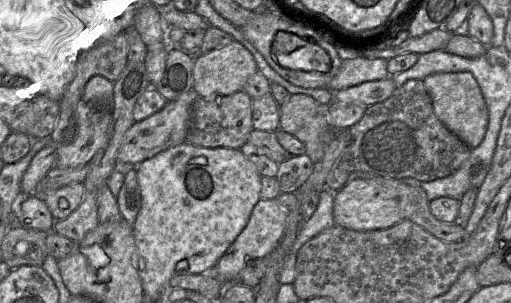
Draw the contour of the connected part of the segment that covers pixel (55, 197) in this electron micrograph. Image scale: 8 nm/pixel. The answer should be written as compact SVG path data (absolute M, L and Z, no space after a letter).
M72 183L56 190L45 191L39 196L45 201L55 220L66 219L84 198L83 183Z

